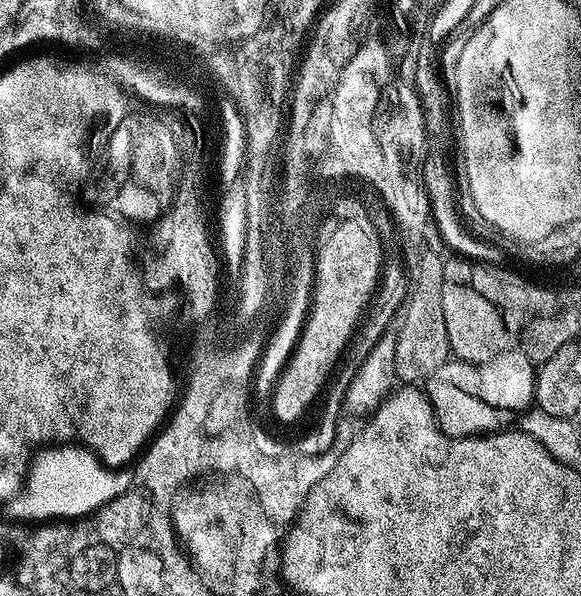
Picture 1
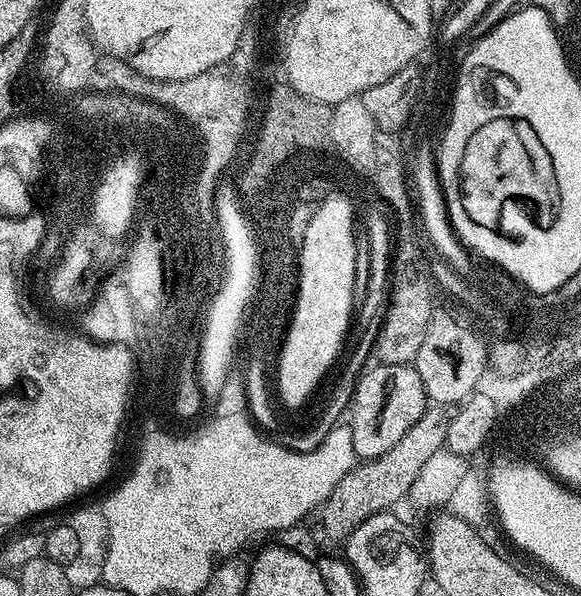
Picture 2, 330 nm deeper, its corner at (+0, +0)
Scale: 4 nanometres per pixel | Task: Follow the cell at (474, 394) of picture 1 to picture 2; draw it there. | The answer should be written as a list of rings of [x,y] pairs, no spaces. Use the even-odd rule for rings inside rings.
[[[376,364],[360,376],[352,396],[350,427],[354,438],[354,450],[361,461],[373,460],[386,454],[429,407],[428,395],[424,392],[422,378],[412,364]]]

